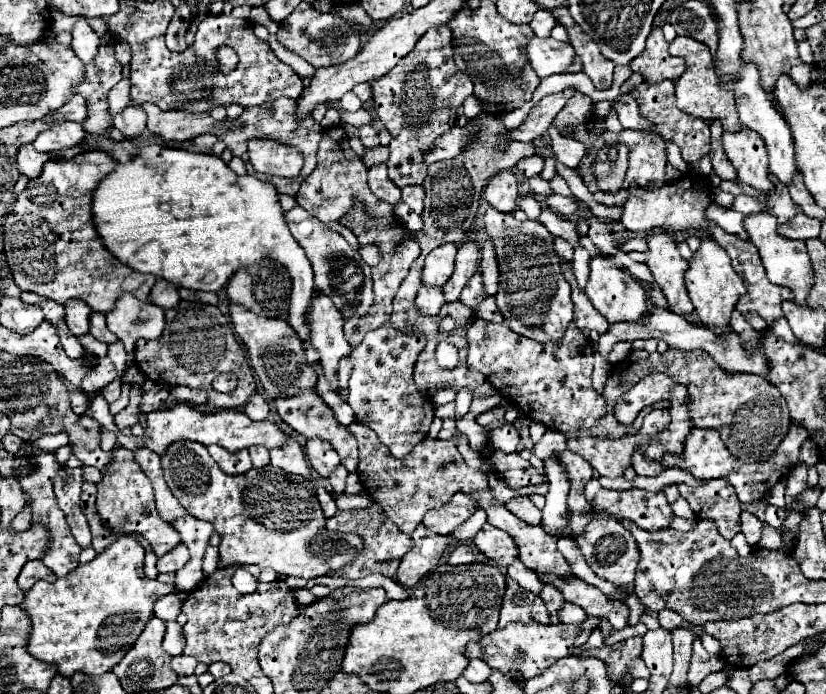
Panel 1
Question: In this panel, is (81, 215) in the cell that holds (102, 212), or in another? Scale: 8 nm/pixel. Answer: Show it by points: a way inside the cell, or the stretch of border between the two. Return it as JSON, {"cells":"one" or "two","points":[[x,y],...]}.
{"cells":"two","points":[[114,171],[97,185],[97,189],[93,193],[92,212],[94,226],[97,233],[101,236],[103,245],[123,265],[135,271],[152,275]]}

